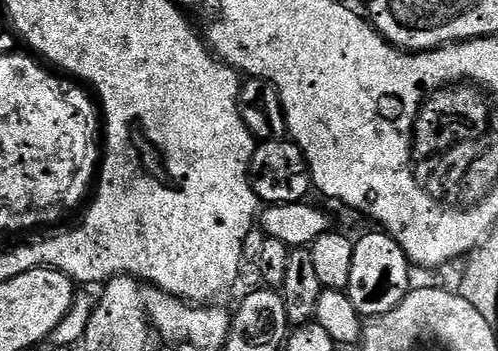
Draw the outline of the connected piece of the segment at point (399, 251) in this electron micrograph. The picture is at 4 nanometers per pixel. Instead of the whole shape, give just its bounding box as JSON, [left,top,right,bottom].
[345,232,413,319]

